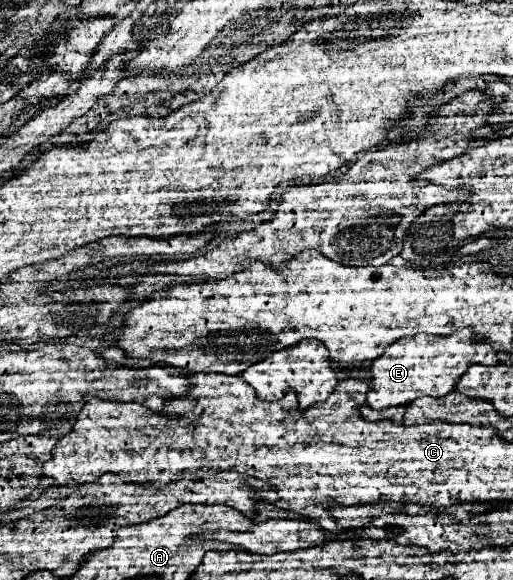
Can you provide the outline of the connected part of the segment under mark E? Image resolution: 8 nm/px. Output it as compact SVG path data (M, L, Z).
M471 328L457 330L449 336L417 334L411 338L401 338L389 344L389 348L385 348L385 352L373 360L367 404L373 410L385 410L389 406L411 404L421 396L447 396L455 390L457 380L467 372L471 364L497 364L497 352L489 344L475 344Z

